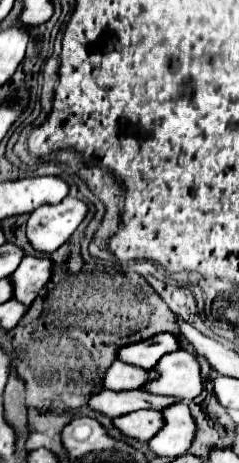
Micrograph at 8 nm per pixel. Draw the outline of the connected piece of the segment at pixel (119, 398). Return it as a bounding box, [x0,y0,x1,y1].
[87,389,177,417]

